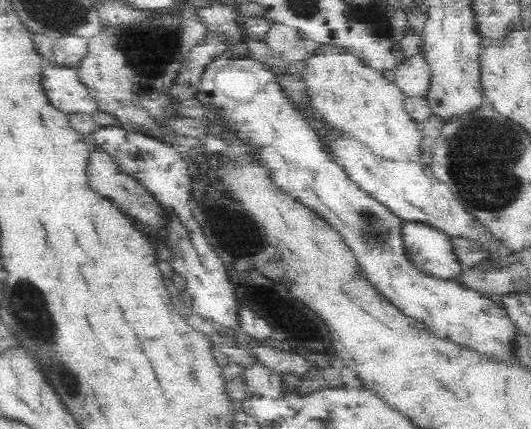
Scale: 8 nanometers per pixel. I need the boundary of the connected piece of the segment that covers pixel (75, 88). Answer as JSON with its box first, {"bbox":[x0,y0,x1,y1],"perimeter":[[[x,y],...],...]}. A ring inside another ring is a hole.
{"bbox":[41,61,100,118],"perimeter":[[[48,61],[41,76],[42,90],[50,104],[66,114],[86,113],[100,118],[95,100],[79,80],[78,69]]]}

